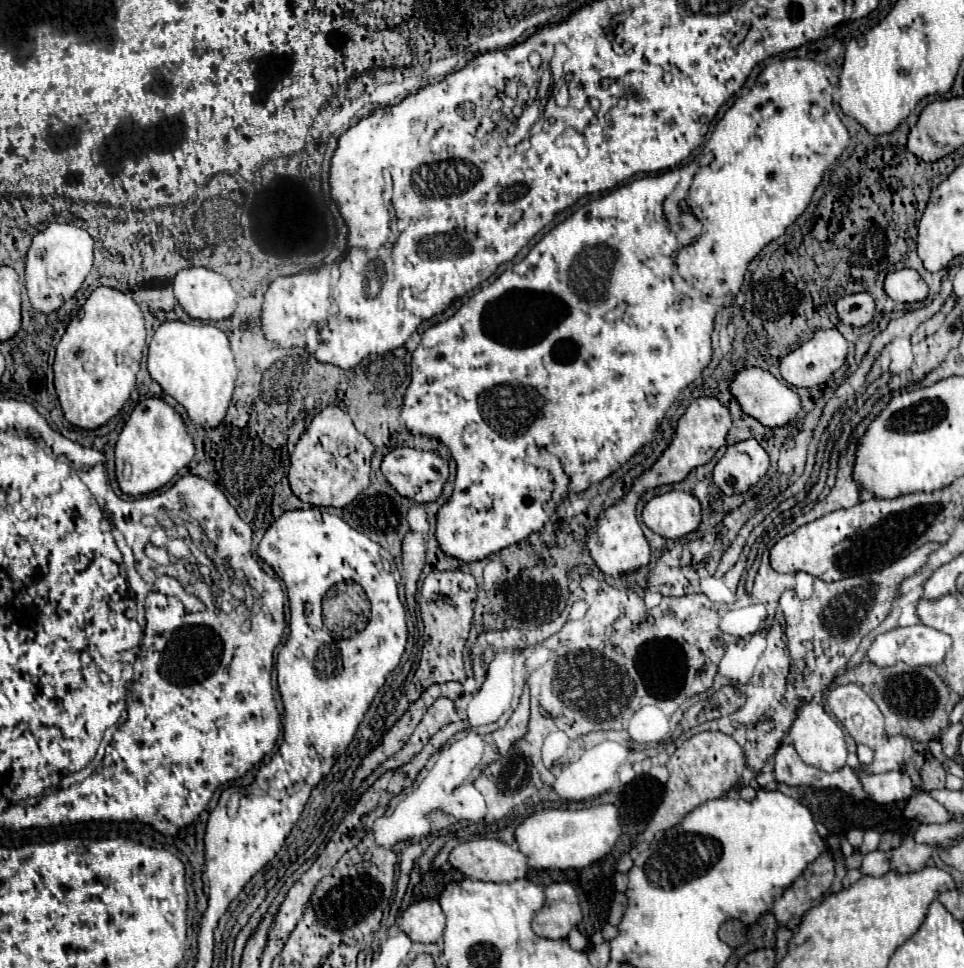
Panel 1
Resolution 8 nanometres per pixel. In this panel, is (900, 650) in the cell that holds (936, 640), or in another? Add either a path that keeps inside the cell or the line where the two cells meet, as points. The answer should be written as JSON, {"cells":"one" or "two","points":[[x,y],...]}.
{"cells":"one","points":[[918,644]]}

